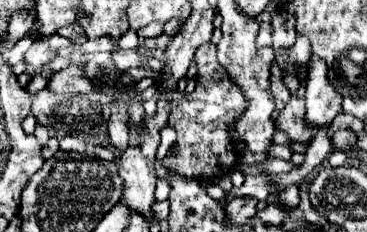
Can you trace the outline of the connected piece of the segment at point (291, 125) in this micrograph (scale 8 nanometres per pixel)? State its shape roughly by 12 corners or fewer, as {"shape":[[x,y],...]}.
{"shape":[[304,87],[276,119],[292,141],[310,141],[304,125]]}

